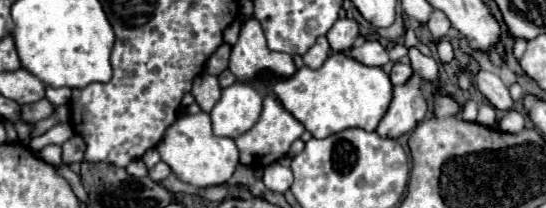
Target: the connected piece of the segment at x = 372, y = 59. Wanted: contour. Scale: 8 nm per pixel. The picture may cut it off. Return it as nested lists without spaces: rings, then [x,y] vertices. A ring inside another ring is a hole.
[[[365,41],[363,45],[353,47],[351,57],[363,65],[373,65],[373,67],[383,67],[389,61],[389,55],[379,41]]]

